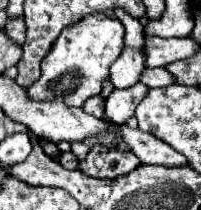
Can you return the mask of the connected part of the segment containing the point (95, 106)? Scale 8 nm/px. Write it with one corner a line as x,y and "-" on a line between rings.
90,96
86,102
84,102
84,112
96,116
96,118
102,118
104,114
104,98
102,96

